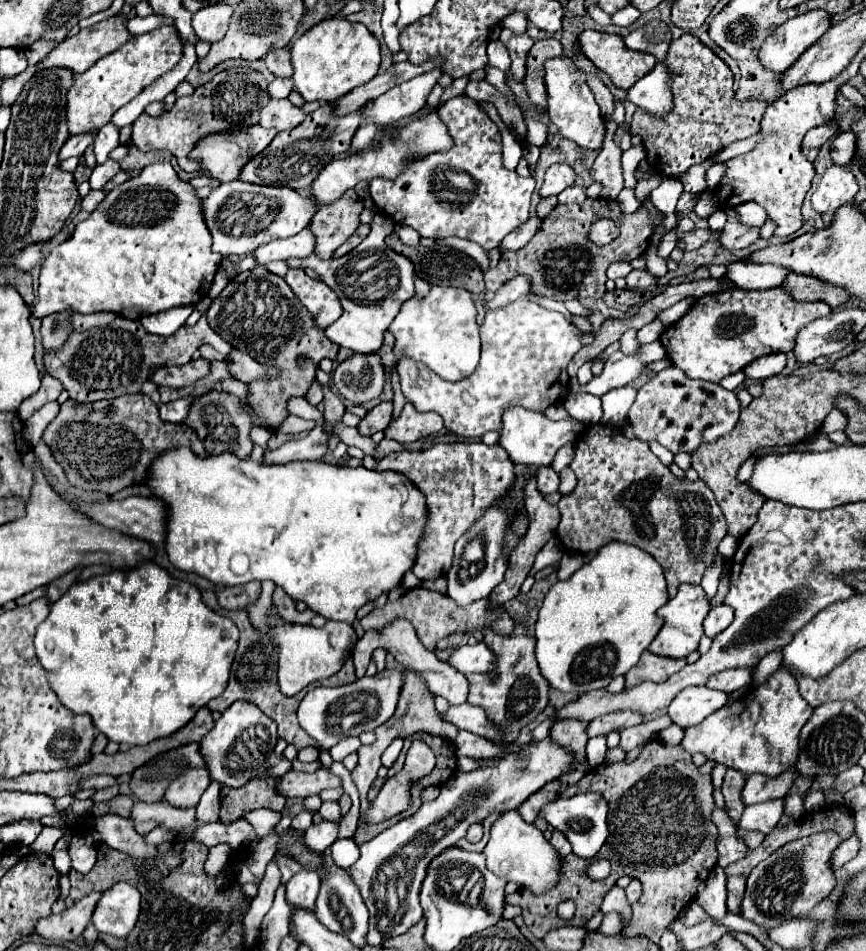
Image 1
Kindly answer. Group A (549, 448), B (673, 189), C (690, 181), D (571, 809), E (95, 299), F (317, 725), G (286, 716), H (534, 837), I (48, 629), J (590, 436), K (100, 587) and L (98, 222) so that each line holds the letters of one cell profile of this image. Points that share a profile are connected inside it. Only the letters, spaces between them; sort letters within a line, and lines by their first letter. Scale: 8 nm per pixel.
A
B
C
D
E L
F
G
H
I K
J

